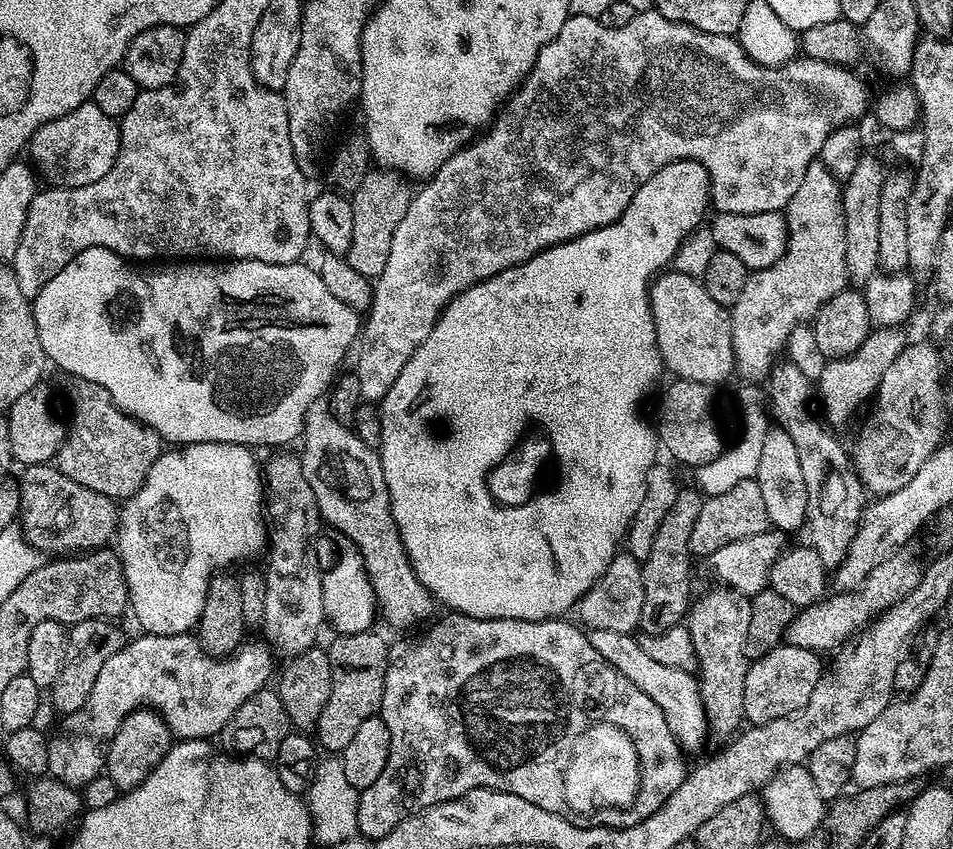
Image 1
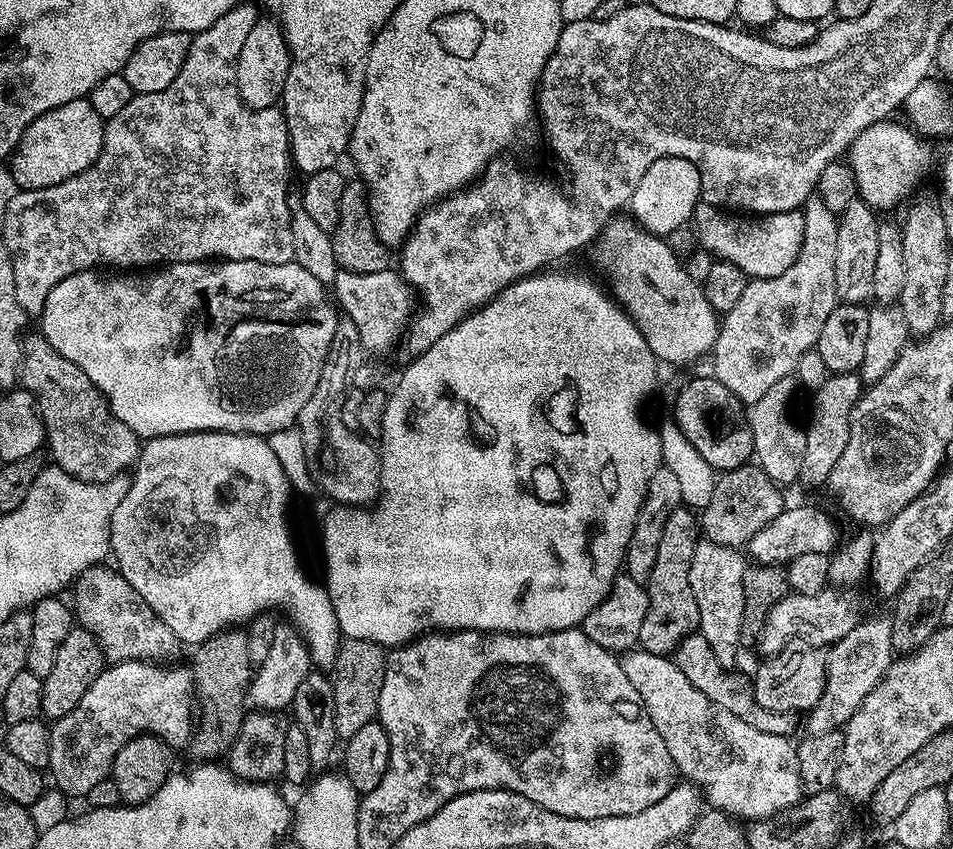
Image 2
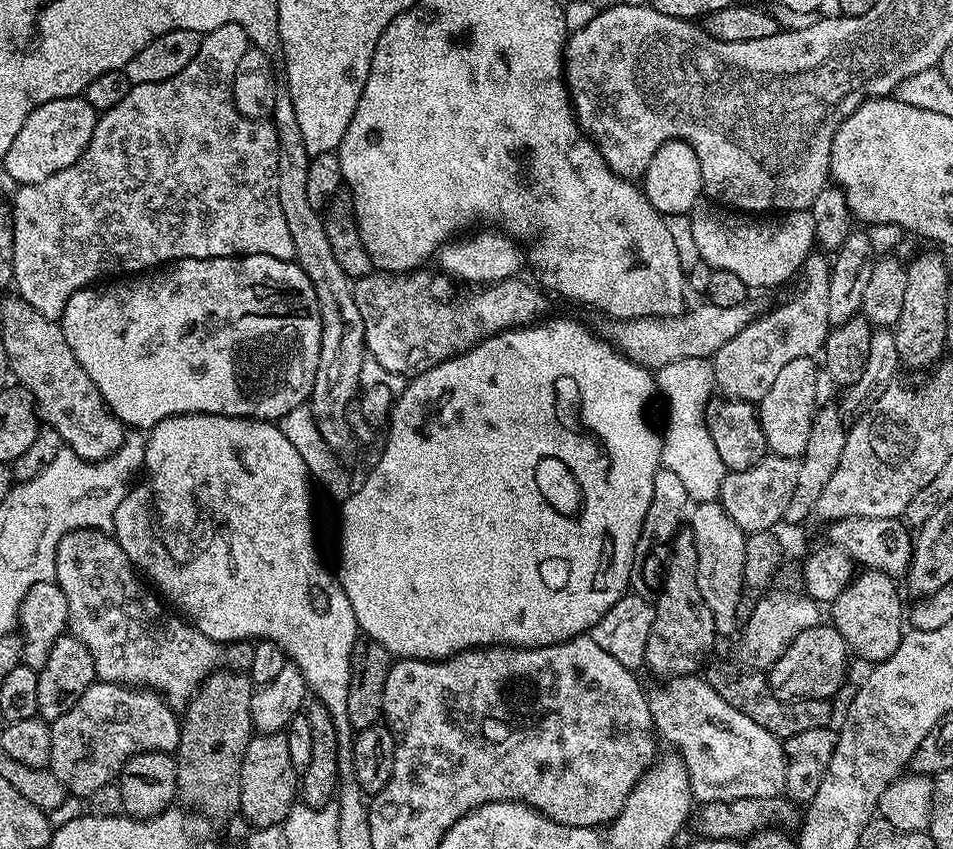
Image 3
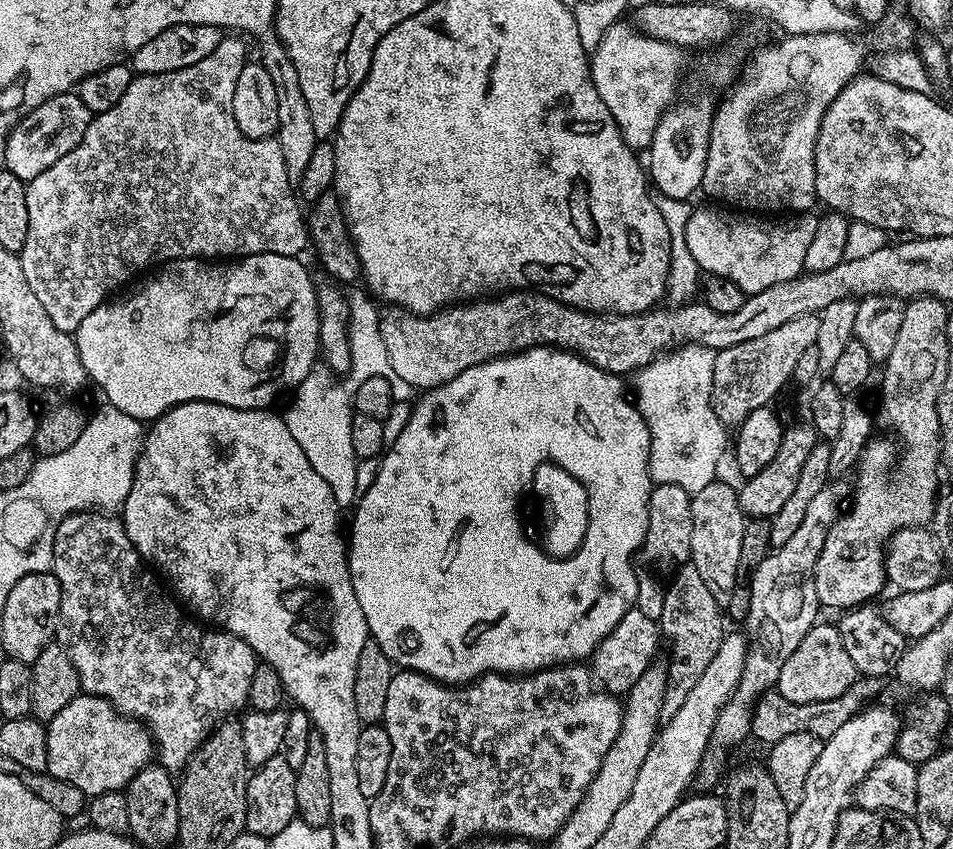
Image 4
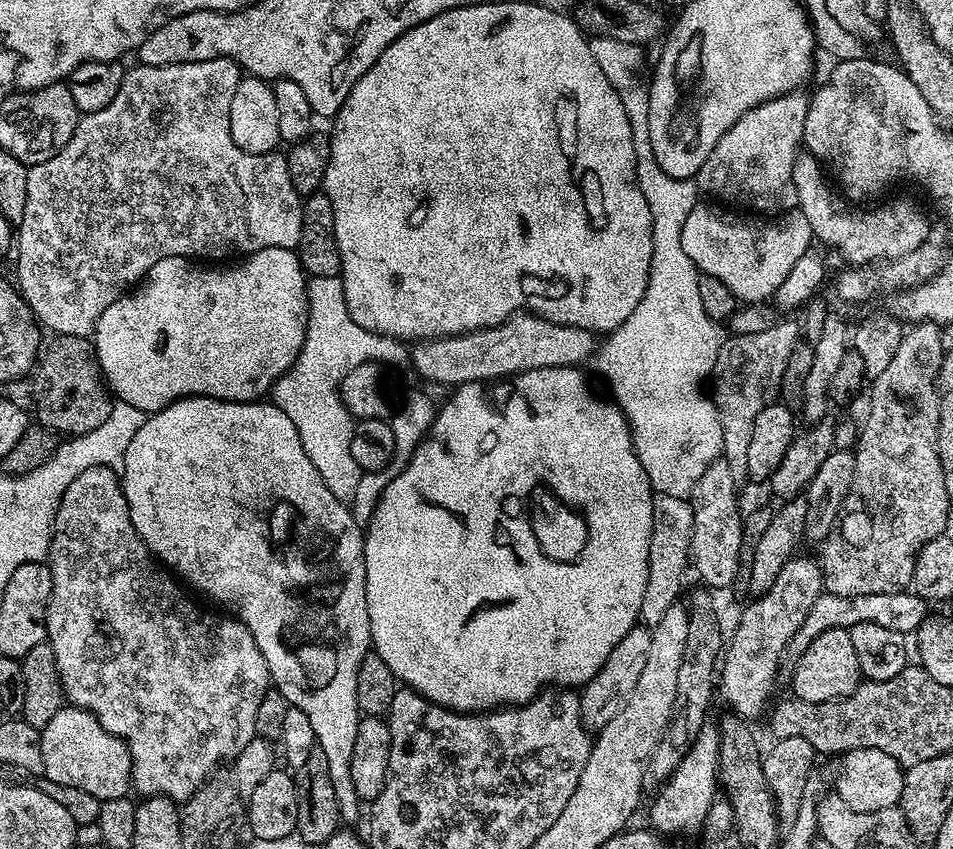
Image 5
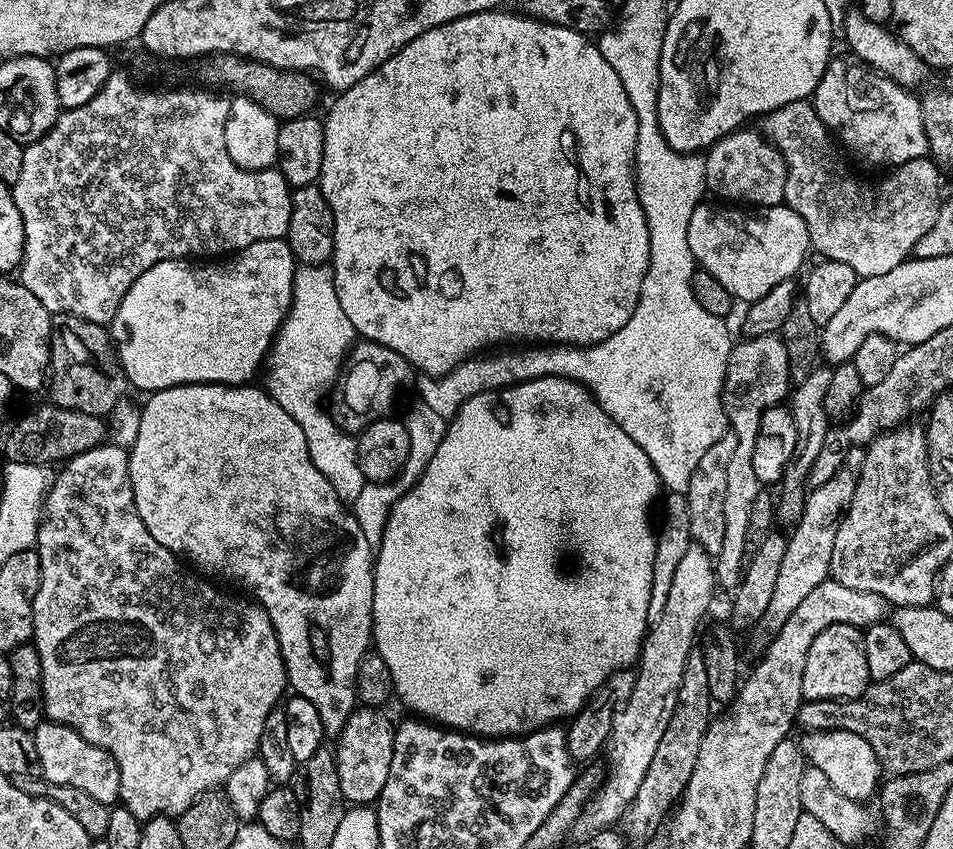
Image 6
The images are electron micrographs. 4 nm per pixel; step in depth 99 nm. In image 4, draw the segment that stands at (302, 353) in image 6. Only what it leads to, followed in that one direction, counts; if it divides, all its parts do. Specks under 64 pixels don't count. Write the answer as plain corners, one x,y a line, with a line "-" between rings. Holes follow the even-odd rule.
352,296
350,300
350,315
348,317
348,337
350,338
350,354
352,366
348,369
341,384
336,384
337,377
331,368
317,366
294,390
296,396
292,405
282,412
290,434
302,446
306,458
310,458
310,466
318,470
318,474
326,481
326,486
334,494
336,503
341,509
348,510
355,505
358,497
355,490
357,481
356,463
358,457
354,450
354,442
350,438
352,417
354,415
354,393
366,378
373,374
384,374
389,371
386,344
383,342
380,329
380,317
376,310
373,297

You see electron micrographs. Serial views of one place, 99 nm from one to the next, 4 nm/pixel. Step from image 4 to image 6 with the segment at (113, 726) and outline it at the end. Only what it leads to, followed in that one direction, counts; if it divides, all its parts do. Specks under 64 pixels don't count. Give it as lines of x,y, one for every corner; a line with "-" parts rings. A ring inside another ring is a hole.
45,719
32,732
34,746
38,746
39,775
58,786
74,786
74,790
83,790
90,798
109,806
115,805
120,798
120,771
118,762
102,746
94,746
65,724

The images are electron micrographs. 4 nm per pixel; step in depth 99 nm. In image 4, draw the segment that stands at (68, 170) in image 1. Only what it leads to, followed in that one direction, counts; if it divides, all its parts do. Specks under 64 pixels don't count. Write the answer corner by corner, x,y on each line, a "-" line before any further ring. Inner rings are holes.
75,91
52,96
37,108
31,108
20,117
8,135
6,154
2,157
3,163
8,163
5,164
7,171
15,174
21,182
38,178
42,170
50,170
62,154
70,154
70,150
82,142
82,134
86,134
86,126
90,126
93,115

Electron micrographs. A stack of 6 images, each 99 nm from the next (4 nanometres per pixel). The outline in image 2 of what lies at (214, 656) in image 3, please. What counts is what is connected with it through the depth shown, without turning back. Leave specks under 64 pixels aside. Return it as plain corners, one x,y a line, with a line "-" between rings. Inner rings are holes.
97,566
88,568
74,581
76,604
74,603
74,620
79,627
90,630
104,651
108,662
121,660
150,660
164,662
178,649
174,630
142,602
142,598
126,582
126,578
115,567

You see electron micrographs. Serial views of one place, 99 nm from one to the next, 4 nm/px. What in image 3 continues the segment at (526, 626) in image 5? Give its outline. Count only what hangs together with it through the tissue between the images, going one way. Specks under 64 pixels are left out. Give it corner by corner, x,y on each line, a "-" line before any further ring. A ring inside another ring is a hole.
545,319
545,320
544,320
544,321
543,321
543,322
537,322
537,323
532,323
532,324
530,324
530,325
528,325
528,326
527,326
527,327
515,327
515,328
509,328
509,329
508,329
508,330
507,330
507,331
504,331
504,332
500,332
500,333
498,333
498,334
497,334
497,335
496,335
496,336
490,336
490,337
486,337
486,338
485,338
485,339
484,339
484,340
482,340
482,341
481,341
481,342
480,342
480,343
478,343
478,344
476,344
476,345
474,345
474,346
473,346
473,348
472,348
472,349
470,349
470,350
469,350
469,351
468,351
468,352
464,352
464,353
462,353
462,354
460,354
460,355
458,355
458,356
454,356
454,357
451,357
451,358
450,358
450,359
449,359
449,360
448,360
448,361
443,361
443,362
442,362
442,363
441,363
441,364
438,364
438,365
436,365
436,366
434,366
434,367
433,367
433,368
432,368
432,369
428,369
428,370
426,370
426,371
425,371
425,372
424,372
424,373
418,373
418,374
416,374
416,375
415,375
415,376
413,376
413,377
411,377
411,379
409,379
409,380
408,380
408,381
407,381
407,383
405,383
405,384
408,384
408,385
406,385
406,386
405,386
405,388
404,388
404,393
402,393
402,394
401,394
401,396
400,396
400,393
399,393
399,395
397,395
397,396
396,396
396,397
395,397
395,400
394,400
394,403
393,403
393,405
392,405
392,414
391,414
391,417
390,417
390,419
389,419
389,421
388,421
388,423
387,423
387,425
386,425
386,438
385,438
385,450
384,450
384,451
383,451
383,453
382,453
382,458
381,458
381,461
380,461
380,462
378,462
378,464
377,464
377,465
374,465
374,467
372,467
372,468
369,468
369,469
367,469
367,472
366,472
366,475
368,475
368,477
366,477
366,478
365,478
365,480
364,480
364,481
362,481
362,482
361,482
361,484
360,484
360,489
358,489
358,490
357,490
357,492
356,492
356,489
355,489
355,490
352,490
352,491
349,491
349,494
348,494
348,496
347,496
347,497
346,497
346,498
345,498
345,499
344,499
344,500
343,500
343,502
342,502
342,503
341,503
341,504
340,504
340,505
339,505
339,507
340,507
340,572
339,572
339,568
338,568
338,579
339,579
339,582
340,582
340,585
341,585
341,586
342,586
342,590
343,590
343,591
344,591
344,593
345,593
345,594
346,594
346,598
348,598
348,599
349,599
349,600
350,600
350,606
351,606
351,607
352,607
352,609
353,609
353,610
354,610
354,618
355,618
355,619
356,619
356,626
357,626
357,629
359,629
359,631
360,631
360,632
361,632
361,633
363,633
363,635
364,635
364,636
365,636
365,637
367,637
367,639
369,639
369,640
377,640
377,642
379,642
379,644
380,644
380,645
382,645
382,646
383,646
383,648
384,648
384,649
385,649
385,650
387,650
387,652
389,652
389,654
390,654
390,655
391,655
391,656
393,656
393,657
394,657
394,658
399,658
399,659
402,659
402,660
446,660
446,659
448,659
448,657
450,657
450,656
456,656
456,655
458,655
458,654
459,654
459,653
460,653
460,652
466,652
466,651
469,651
469,650
471,650
471,649
473,649
473,648
490,648
490,647
493,647
493,646
507,646
507,647
510,647
510,648
541,648
541,647
542,647
542,646
550,646
550,645
551,645
551,644
561,644
561,643
562,643
562,642
566,642
566,641
567,641
567,640
573,640
573,638
575,638
575,636
583,636
583,635
585,635
585,634
588,634
588,633
591,633
591,630
592,630
592,627
593,627
593,626
595,626
595,625
596,625
596,624
597,624
597,622
598,622
598,621
599,621
599,620
600,620
600,619
602,619
602,618
603,618
603,617
604,617
604,615
605,615
605,614
606,614
606,610
610,610
610,606
614,606
614,602
618,602
618,601
619,601
619,600
620,600
620,599
621,599
621,598
622,598
622,597
623,597
623,596
625,596
625,594
626,594
626,593
627,593
627,592
628,592
628,591
629,591
629,588
630,588
630,581
631,581
631,578
632,578
632,570
633,570
633,567
634,567
634,565
635,565
635,564
636,564
636,563
637,563
637,560
636,560
636,552
637,552
637,553
638,553
638,549
639,549
639,548
640,548
640,531
641,531
641,530
642,530
642,526
643,526
643,525
644,525
644,519
645,519
645,518
646,518
646,510
650,510
650,498
651,498
651,497
652,497
652,495
653,495
653,494
654,494
654,474
655,474
655,473
656,473
656,471
658,471
658,469
660,469
660,467
662,467
662,461
661,461
661,459
660,459
660,445
661,445
661,443
662,443
662,436
661,436
661,433
660,433
660,432
659,432
659,431
657,431
657,429
656,429
656,432
655,432
655,430
654,430
654,429
652,429
652,428
651,428
651,426
650,426
650,425
648,425
648,420
647,420
647,418
646,418
646,417
644,417
644,403
646,403
646,402
647,402
647,400
648,400
648,399
650,399
650,398
651,398
651,396
652,396
652,392
653,392
653,396
654,396
654,376
653,376
653,373
652,373
652,372
651,372
651,371
649,371
649,369
646,369
646,368
644,368
644,367
642,367
642,366
641,366
641,365
640,365
640,364
635,364
635,362
633,362
633,360
631,360
631,359
630,359
630,358
626,358
626,357
625,357
625,356
623,356
623,355
622,355
622,353
621,353
621,352
617,352
617,351
616,351
616,349
615,349
615,348
613,348
613,347
612,347
612,345
611,345
611,344
609,344
609,343
608,343
608,341
607,341
607,340
605,340
605,339
604,339
604,337
603,337
603,336
601,336
601,335
599,335
599,334
597,334
597,333
596,333
596,332
595,332
595,331
593,331
593,329
592,329
592,332
593,332
593,333
592,333
592,332
591,332
591,330
590,330
590,329
588,329
588,328
587,328
587,326
586,326
586,325
584,325
584,324
579,324
579,322
578,322
578,321
576,321
576,320
548,320
548,321
547,321
547,320
548,320
548,319

